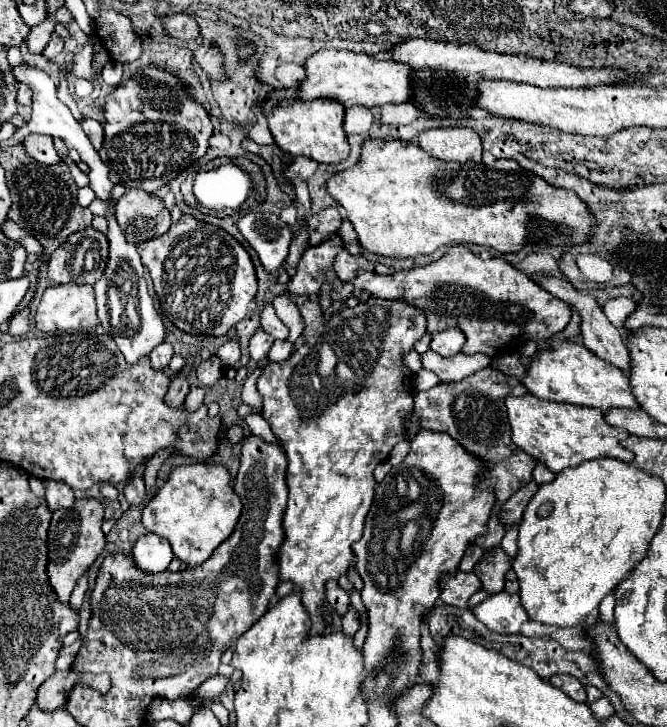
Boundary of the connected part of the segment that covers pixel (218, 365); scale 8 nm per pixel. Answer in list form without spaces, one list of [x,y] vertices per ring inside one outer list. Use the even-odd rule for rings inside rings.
[[[212,356],[210,360],[200,362],[200,364],[196,366],[196,376],[198,376],[198,380],[200,380],[202,384],[212,386],[212,384],[216,384],[216,382],[224,376],[224,370],[226,370],[226,366],[220,362],[220,358]]]

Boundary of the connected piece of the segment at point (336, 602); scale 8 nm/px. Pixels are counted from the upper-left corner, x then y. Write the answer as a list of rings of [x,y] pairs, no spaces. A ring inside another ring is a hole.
[[[328,582],[328,584],[326,584],[326,600],[338,610],[340,616],[346,614],[350,596],[348,596],[348,592],[344,592],[344,590],[338,586],[338,582]]]

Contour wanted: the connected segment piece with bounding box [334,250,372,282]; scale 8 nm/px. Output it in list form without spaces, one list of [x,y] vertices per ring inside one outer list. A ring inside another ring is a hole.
[[[342,250],[336,260],[334,260],[334,272],[338,274],[338,278],[342,282],[352,282],[352,278],[356,276],[356,270],[360,268],[368,268],[372,262],[368,262],[362,256],[352,256],[348,250]]]

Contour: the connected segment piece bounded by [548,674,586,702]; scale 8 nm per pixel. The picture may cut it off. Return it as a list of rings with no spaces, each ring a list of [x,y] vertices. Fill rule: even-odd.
[[[556,674],[554,678],[548,678],[548,682],[556,688],[560,688],[568,698],[572,698],[574,702],[586,702],[586,692],[582,682],[578,682],[574,676],[570,674]]]

